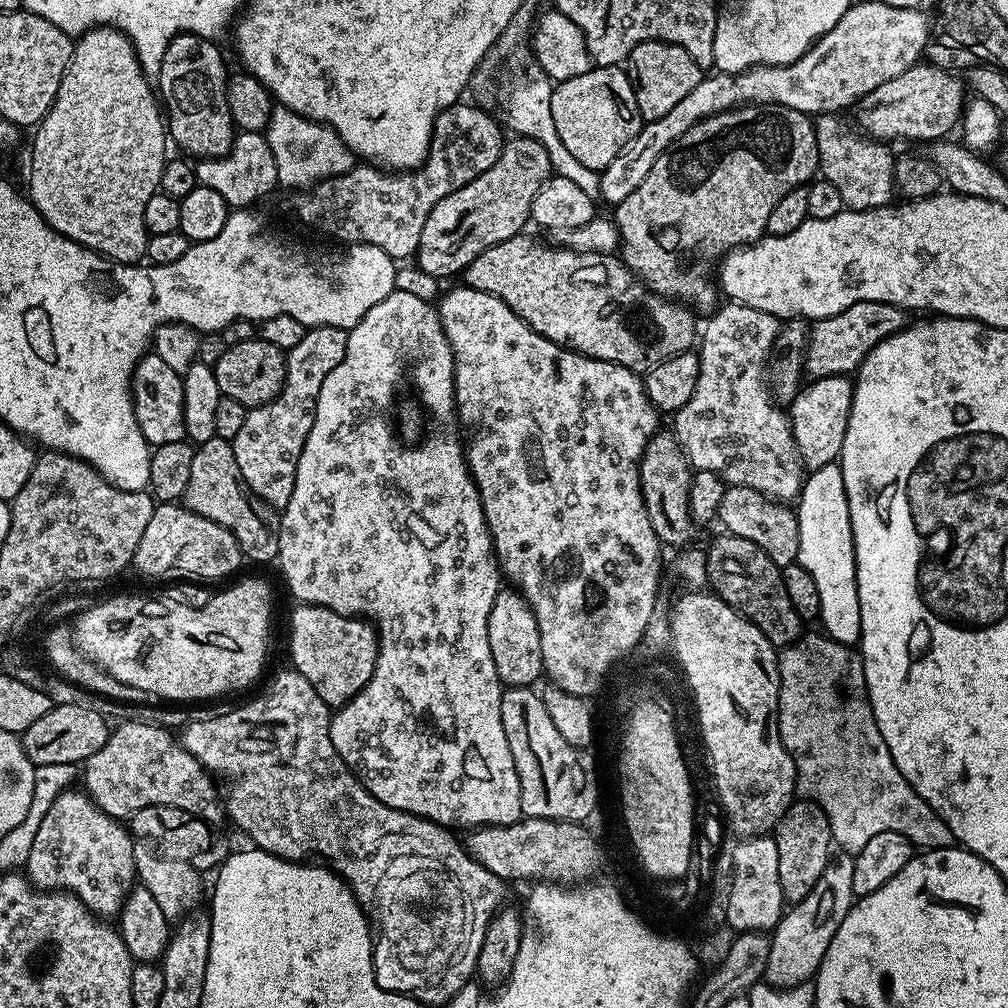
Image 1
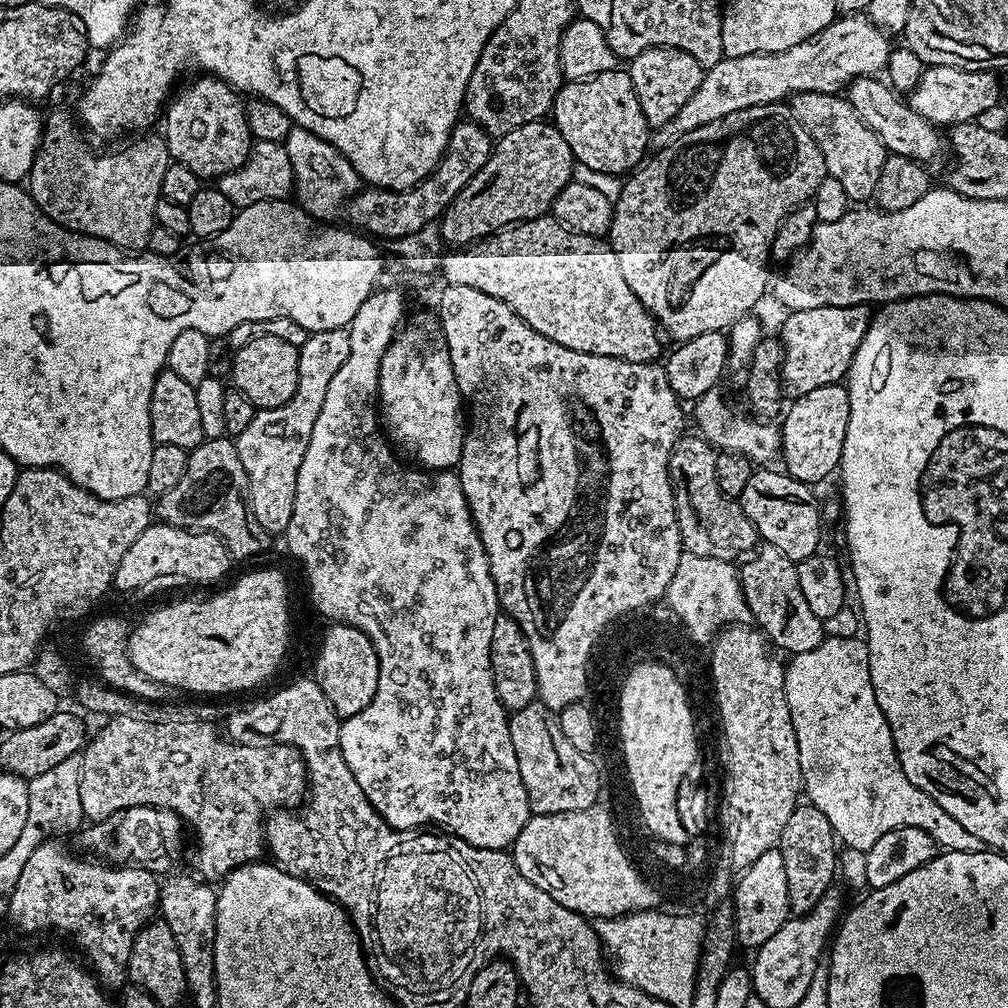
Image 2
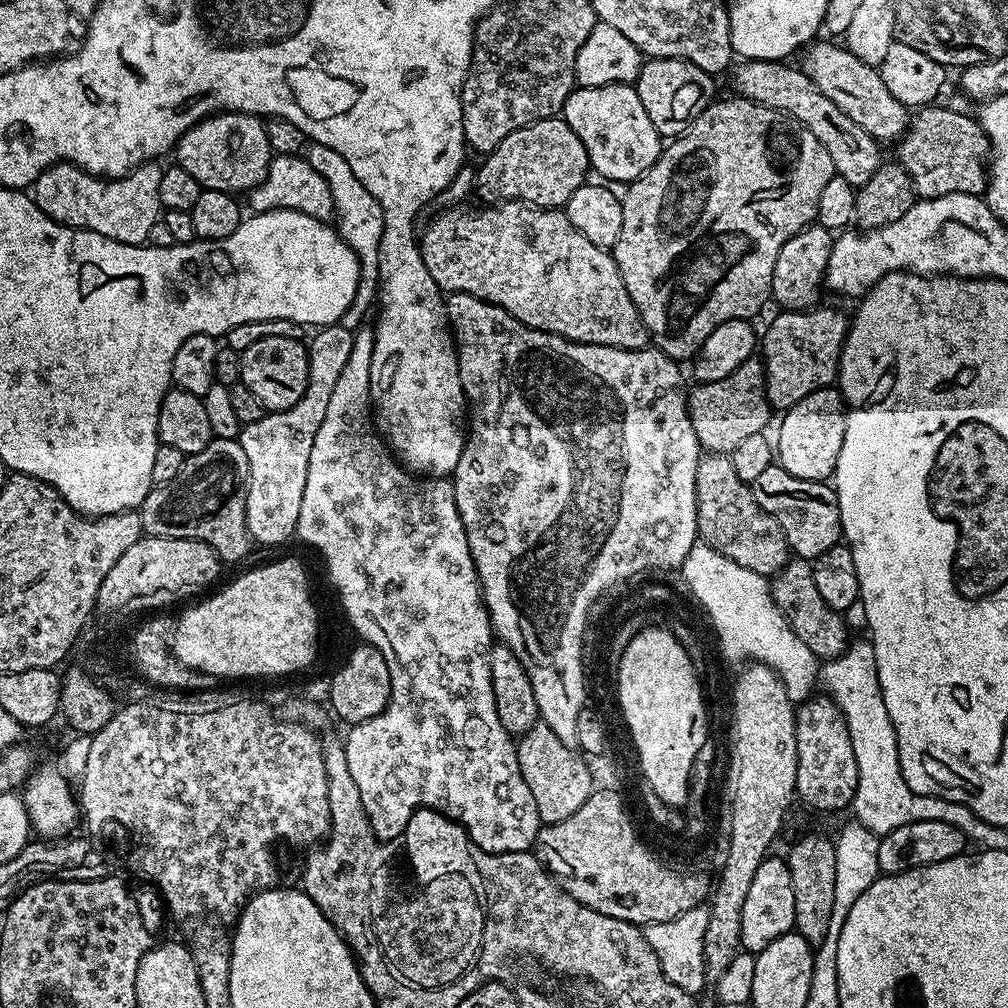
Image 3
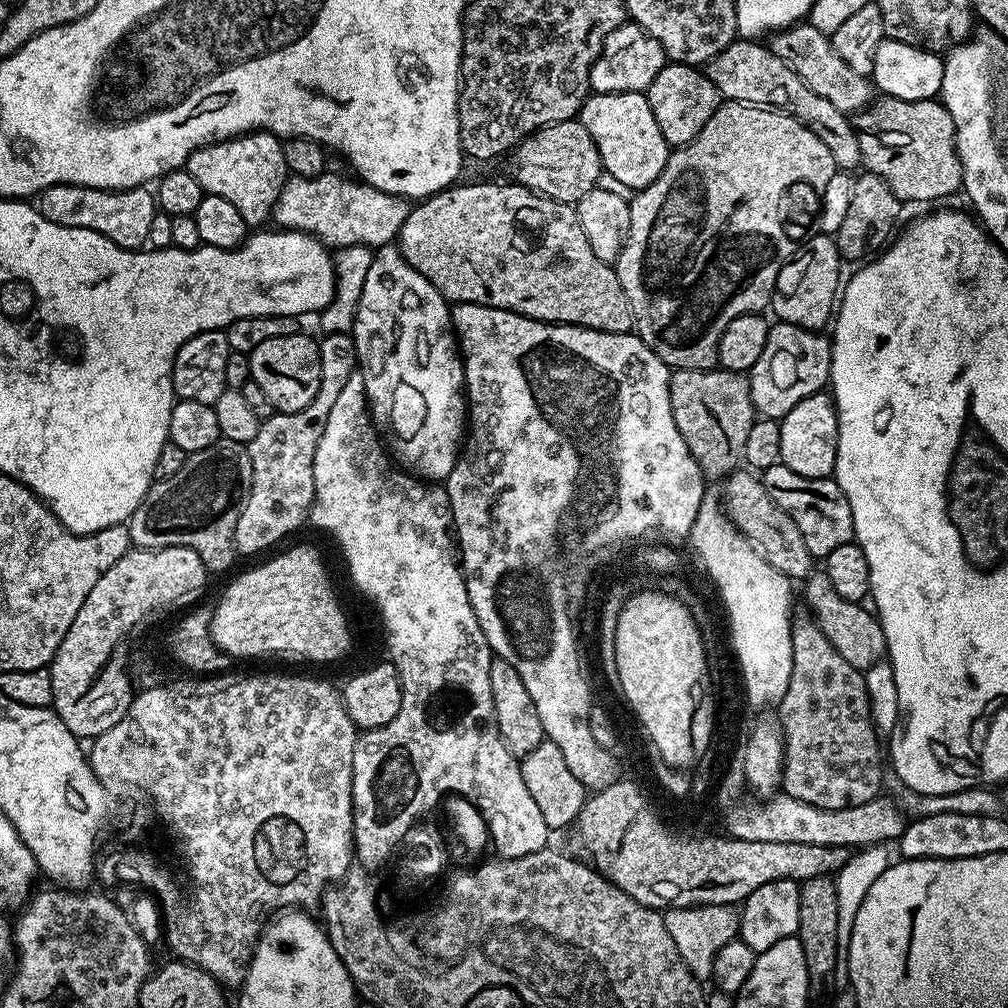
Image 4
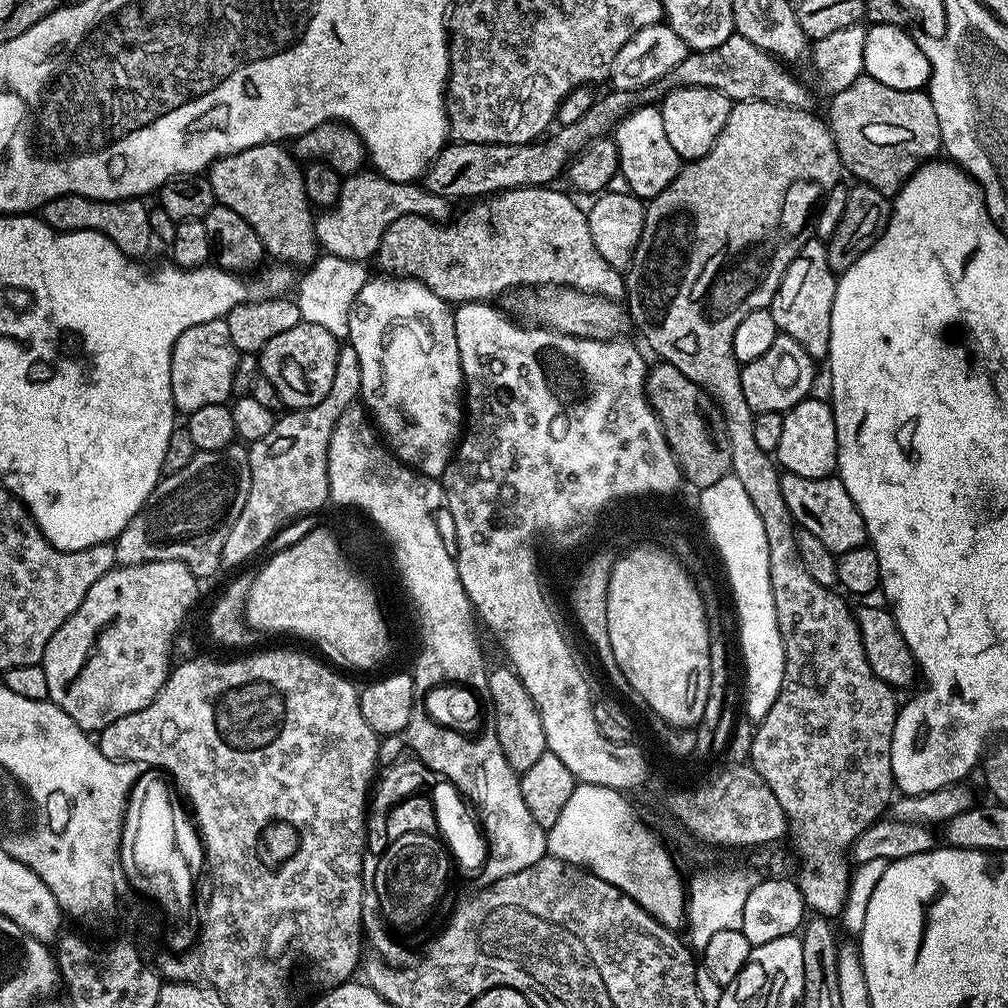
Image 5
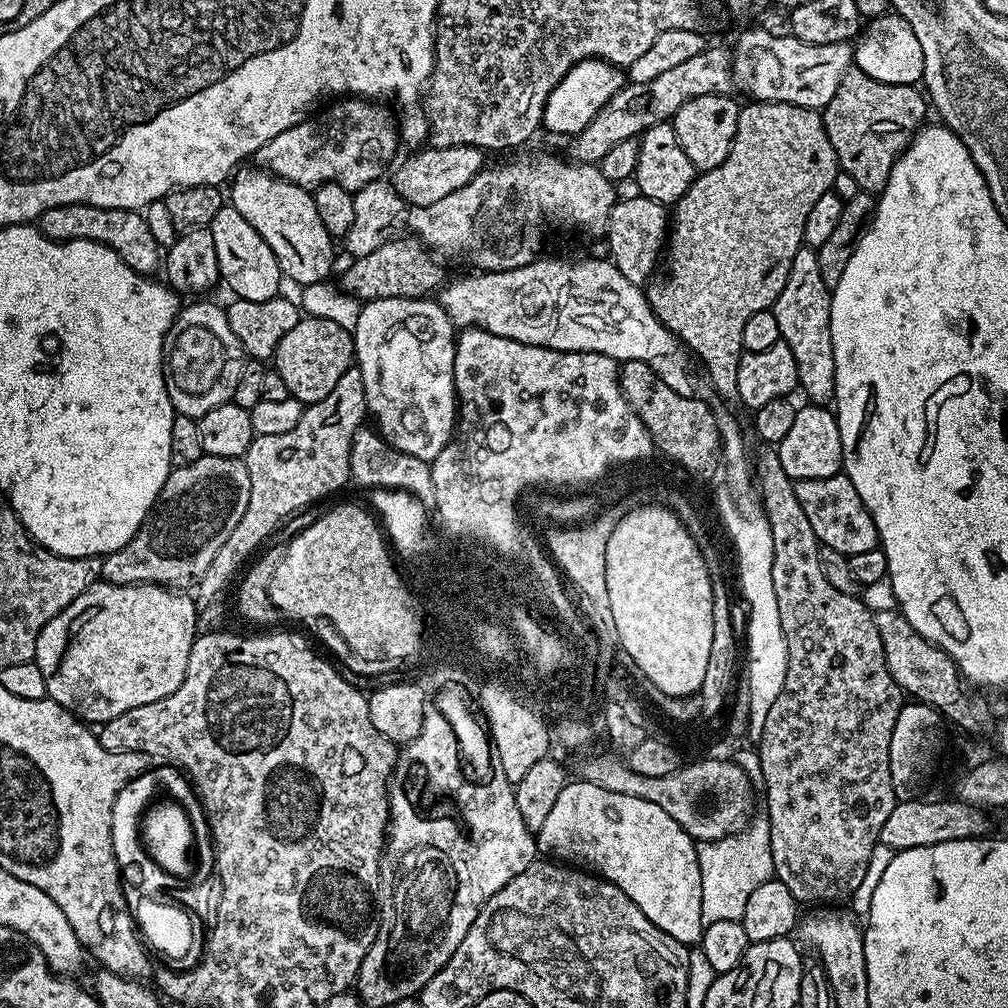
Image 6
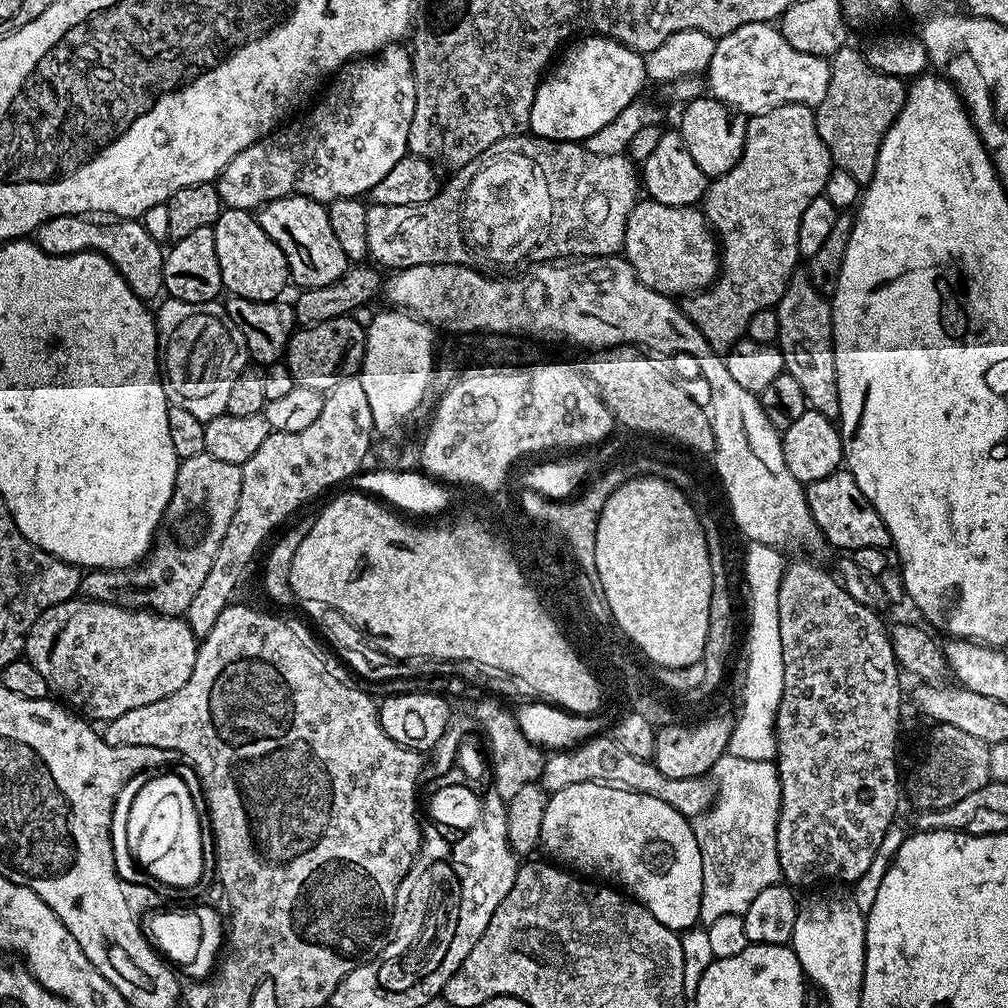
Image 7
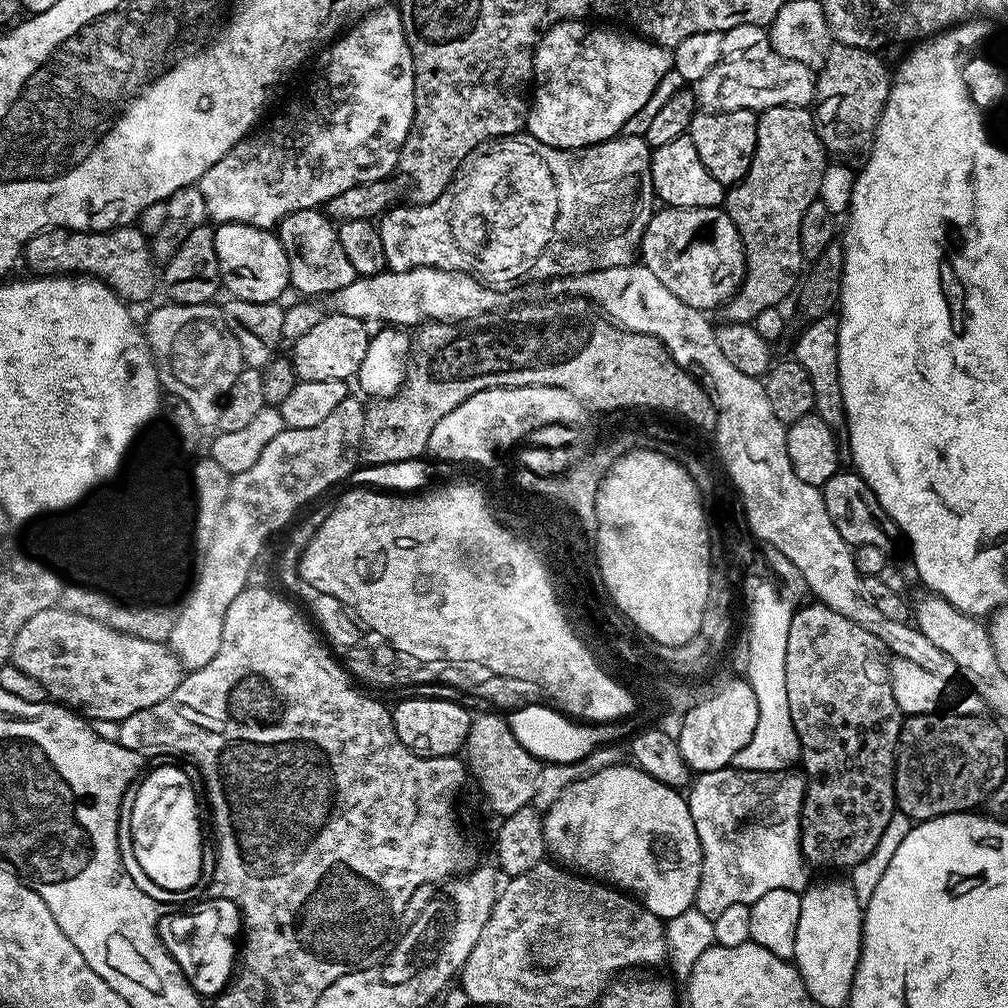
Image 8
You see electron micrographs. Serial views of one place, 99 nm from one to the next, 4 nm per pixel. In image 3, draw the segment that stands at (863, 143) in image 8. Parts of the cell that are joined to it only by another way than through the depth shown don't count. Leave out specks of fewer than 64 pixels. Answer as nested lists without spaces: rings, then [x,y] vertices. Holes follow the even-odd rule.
[[[921,107],[915,113],[910,131],[899,141],[898,162],[908,171],[917,197],[928,200],[959,192],[979,196],[988,186],[990,159],[990,145],[979,119],[971,120],[966,113],[952,108],[936,107]]]

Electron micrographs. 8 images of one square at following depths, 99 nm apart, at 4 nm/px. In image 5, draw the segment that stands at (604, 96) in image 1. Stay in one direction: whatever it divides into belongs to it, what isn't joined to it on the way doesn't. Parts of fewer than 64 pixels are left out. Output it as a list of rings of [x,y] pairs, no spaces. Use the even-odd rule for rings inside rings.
[[[648,102],[643,106],[633,107],[626,116],[621,116],[614,128],[614,139],[618,158],[620,159],[619,175],[624,176],[627,191],[633,196],[647,202],[653,200],[680,173],[682,161],[678,150],[670,146],[666,138],[666,129],[662,126],[662,114],[655,103]]]

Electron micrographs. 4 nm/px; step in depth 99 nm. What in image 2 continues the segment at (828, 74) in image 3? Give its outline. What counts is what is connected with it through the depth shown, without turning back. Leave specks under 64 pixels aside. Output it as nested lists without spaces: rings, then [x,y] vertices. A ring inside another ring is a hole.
[[[858,76],[846,88],[846,99],[852,108],[876,132],[885,149],[893,156],[906,156],[909,160],[929,162],[940,152],[940,136],[937,125],[929,124],[919,116],[911,103],[904,104],[899,95],[883,79],[876,76]]]

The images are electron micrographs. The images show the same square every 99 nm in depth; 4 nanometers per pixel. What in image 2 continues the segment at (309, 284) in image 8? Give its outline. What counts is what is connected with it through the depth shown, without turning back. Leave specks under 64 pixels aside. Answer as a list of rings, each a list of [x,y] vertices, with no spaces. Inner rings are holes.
[[[200,74],[197,77],[171,97],[163,117],[162,139],[175,163],[186,166],[201,178],[219,178],[244,165],[254,141],[248,129],[245,105],[239,104],[241,93],[217,76]]]

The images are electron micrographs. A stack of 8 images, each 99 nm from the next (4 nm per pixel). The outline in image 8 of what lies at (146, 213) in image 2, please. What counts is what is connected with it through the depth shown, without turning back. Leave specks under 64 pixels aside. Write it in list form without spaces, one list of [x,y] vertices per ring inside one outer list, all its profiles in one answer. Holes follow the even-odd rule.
[[[117,226],[112,229],[111,232],[73,232],[70,228],[50,228],[37,234],[34,238],[30,238],[30,242],[26,247],[24,247],[22,253],[23,263],[28,263],[32,267],[31,271],[33,273],[39,274],[41,276],[54,276],[57,274],[83,274],[89,278],[95,278],[104,281],[108,287],[113,288],[116,291],[117,296],[121,300],[127,302],[129,305],[137,306],[143,300],[148,300],[152,296],[152,291],[157,291],[158,288],[158,268],[152,259],[152,250],[150,247],[149,237],[145,236],[143,232],[140,231],[139,227],[136,226]]]

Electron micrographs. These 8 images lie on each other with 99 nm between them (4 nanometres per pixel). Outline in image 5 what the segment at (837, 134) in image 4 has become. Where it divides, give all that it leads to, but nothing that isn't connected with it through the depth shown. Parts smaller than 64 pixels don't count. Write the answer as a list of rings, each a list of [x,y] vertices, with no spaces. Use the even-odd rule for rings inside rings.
[[[733,34],[726,38],[726,42],[722,42],[722,46],[714,46],[714,50],[689,51],[687,58],[674,66],[666,80],[672,88],[706,86],[726,94],[734,102],[761,100],[771,104],[785,104],[791,108],[811,109],[811,94],[783,67],[787,68],[779,59],[754,46],[754,42]]]

